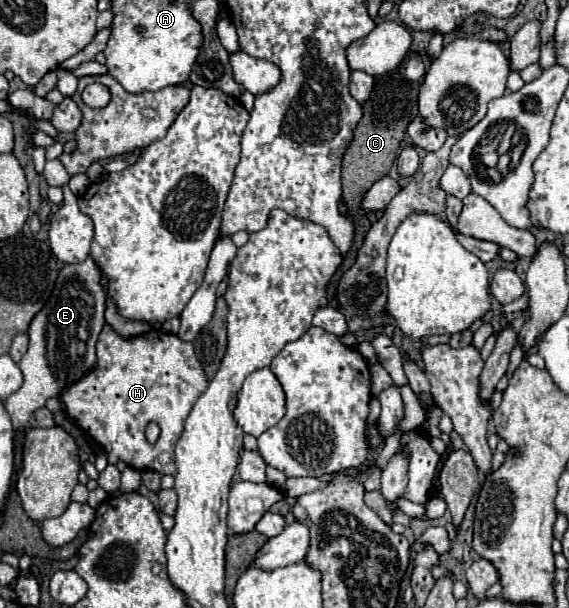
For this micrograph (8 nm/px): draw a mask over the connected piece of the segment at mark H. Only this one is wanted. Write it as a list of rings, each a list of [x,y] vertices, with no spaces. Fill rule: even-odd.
[[[105,324],[97,340],[95,368],[69,386],[61,394],[61,400],[67,416],[105,448],[109,464],[123,460],[137,470],[155,470],[175,476],[175,442],[183,432],[185,418],[207,384],[207,374],[191,342],[183,342],[175,334],[159,328],[151,328],[141,336],[123,338]],[[149,422],[157,422],[161,428],[157,444],[147,444],[145,440],[145,426]],[[163,454],[169,454],[169,462],[165,464],[161,462]]]

